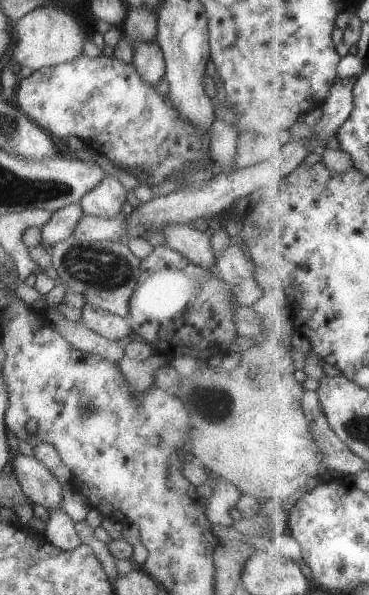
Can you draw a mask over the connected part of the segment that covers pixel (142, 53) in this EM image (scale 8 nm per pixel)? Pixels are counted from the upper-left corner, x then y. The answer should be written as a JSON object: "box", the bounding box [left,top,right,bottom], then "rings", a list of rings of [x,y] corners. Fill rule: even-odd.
{"box":[133,39,165,86],"rings":[[[155,39],[135,43],[133,64],[150,85],[155,86],[165,76],[165,57]]]}

